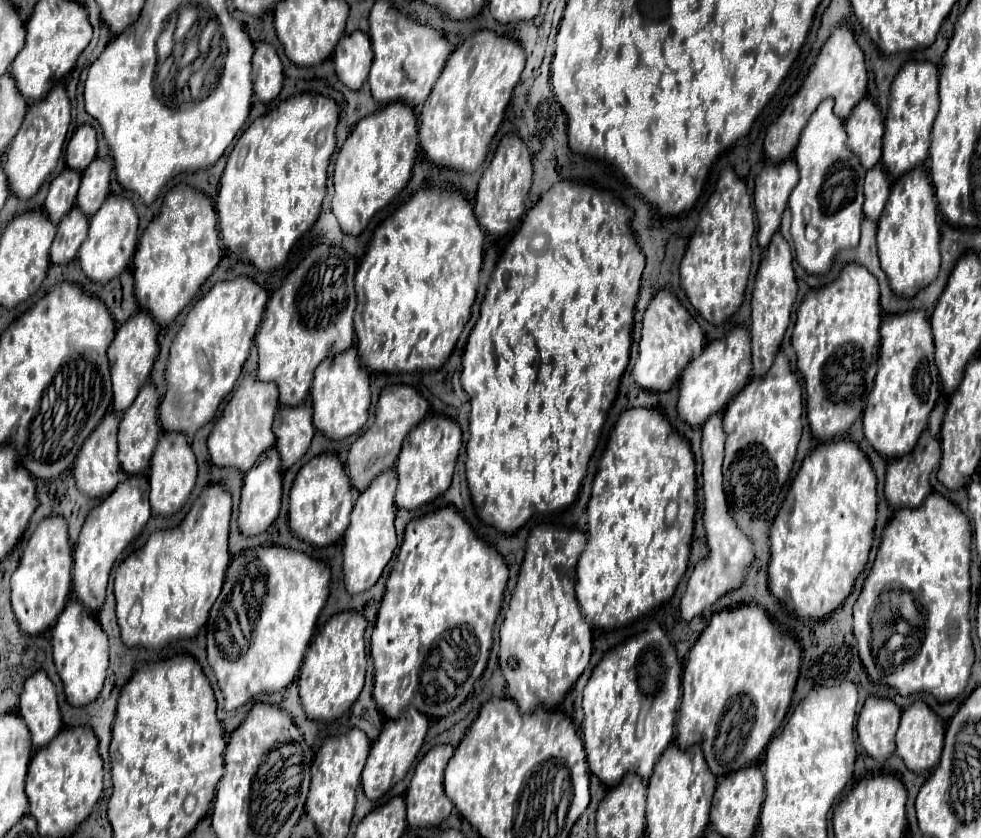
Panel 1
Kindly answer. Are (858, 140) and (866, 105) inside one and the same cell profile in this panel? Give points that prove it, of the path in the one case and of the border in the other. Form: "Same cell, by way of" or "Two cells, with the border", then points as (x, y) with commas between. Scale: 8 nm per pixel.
Same cell, by way of (867, 127)

